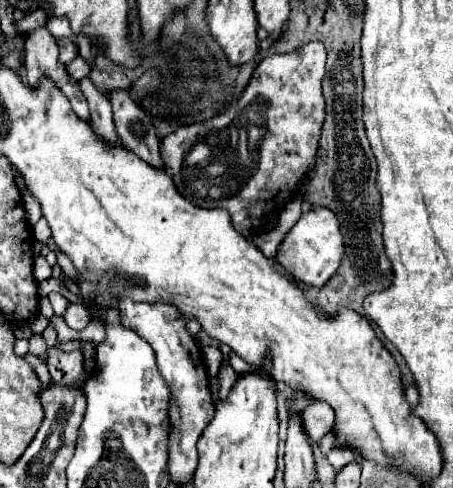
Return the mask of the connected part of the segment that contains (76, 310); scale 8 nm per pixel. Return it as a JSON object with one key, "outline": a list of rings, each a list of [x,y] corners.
{"outline":[[[69,305],[63,319],[65,319],[65,323],[67,323],[71,329],[81,331],[81,329],[85,329],[85,327],[89,325],[91,315],[89,315],[87,307],[83,307],[83,305]]]}

